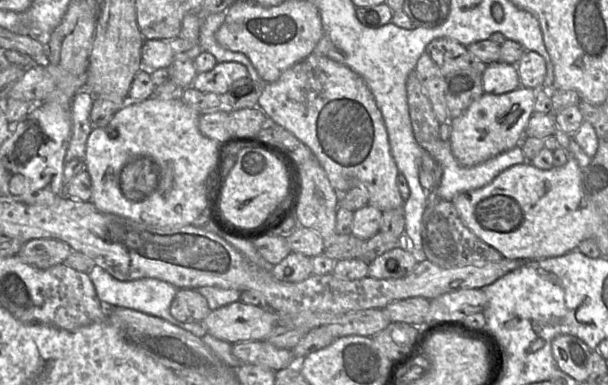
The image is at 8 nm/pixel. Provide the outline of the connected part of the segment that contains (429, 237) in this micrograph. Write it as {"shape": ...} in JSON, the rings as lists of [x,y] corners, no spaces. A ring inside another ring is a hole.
{"shape":[[[439,199],[424,211],[422,244],[427,260],[444,268],[500,261],[504,256],[483,242],[460,219],[452,201]]]}

